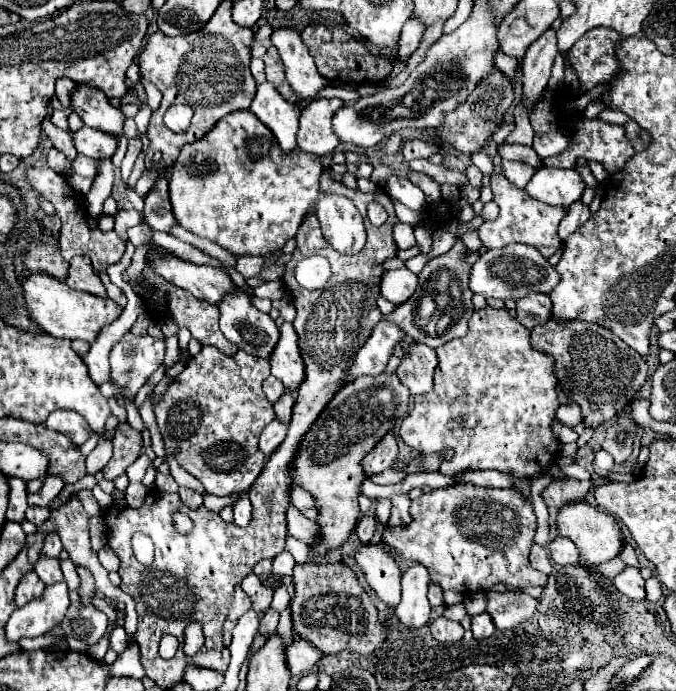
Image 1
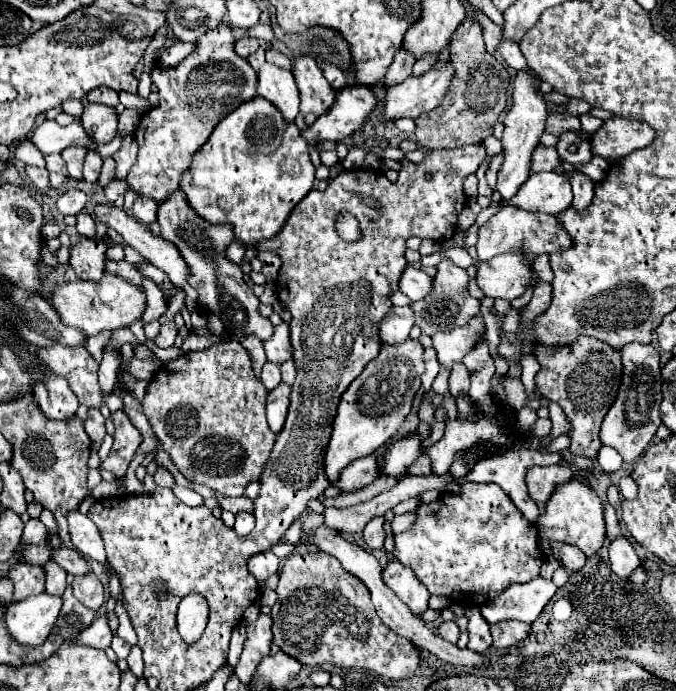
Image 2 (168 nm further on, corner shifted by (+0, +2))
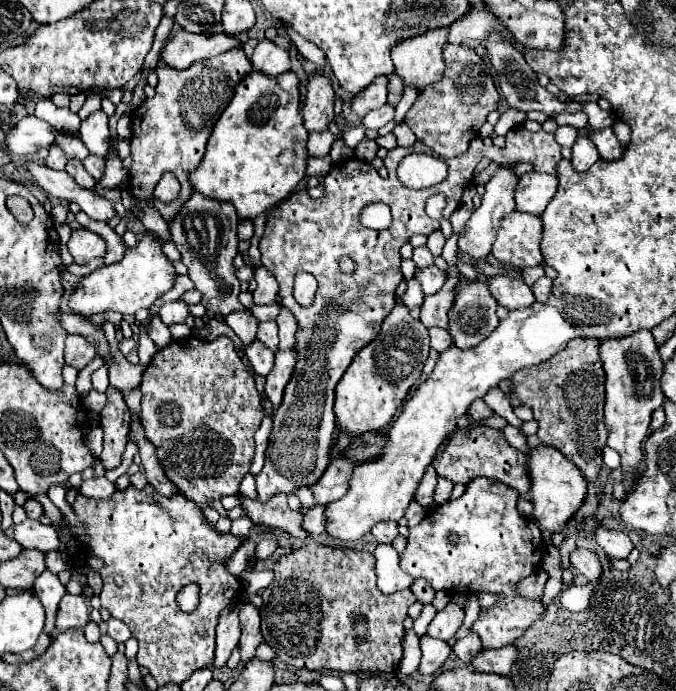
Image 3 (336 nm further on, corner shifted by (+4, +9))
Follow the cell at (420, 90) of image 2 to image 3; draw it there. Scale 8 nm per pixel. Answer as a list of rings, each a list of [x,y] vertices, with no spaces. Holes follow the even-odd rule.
[[[383,105],[381,109],[377,109],[377,111],[371,111],[367,117],[363,117],[363,127],[365,129],[379,129],[379,127],[383,127],[385,123],[389,123],[391,119],[393,119],[393,113],[395,113],[395,109],[393,107],[389,107],[389,105]]]

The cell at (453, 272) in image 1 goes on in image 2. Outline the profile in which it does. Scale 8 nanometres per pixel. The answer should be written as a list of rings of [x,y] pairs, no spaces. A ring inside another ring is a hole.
[[[443,258],[437,264],[437,276],[433,278],[433,290],[423,300],[411,304],[413,314],[415,314],[415,326],[419,326],[423,330],[423,334],[433,336],[435,332],[451,332],[455,326],[463,326],[473,316],[477,316],[481,302],[469,296],[467,284],[469,284],[467,272],[459,266],[455,266],[449,258]]]

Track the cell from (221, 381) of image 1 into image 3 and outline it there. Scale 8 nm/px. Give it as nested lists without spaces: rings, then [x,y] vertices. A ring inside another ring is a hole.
[[[219,335],[213,341],[185,337],[169,343],[155,353],[143,371],[139,389],[143,393],[141,425],[145,429],[145,437],[155,445],[157,459],[167,479],[179,487],[183,497],[203,509],[209,501],[219,501],[225,495],[237,495],[239,483],[249,473],[255,455],[253,433],[261,425],[263,409],[255,389],[255,379],[245,371],[245,365],[235,353],[233,341],[227,335]]]

